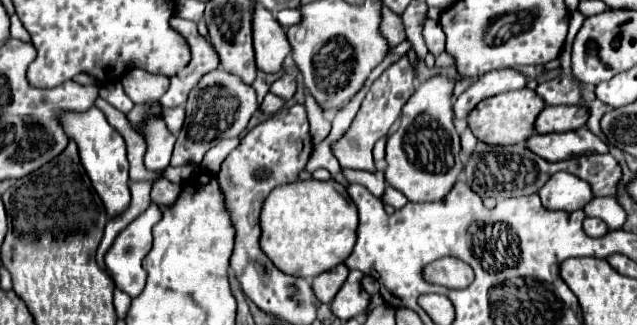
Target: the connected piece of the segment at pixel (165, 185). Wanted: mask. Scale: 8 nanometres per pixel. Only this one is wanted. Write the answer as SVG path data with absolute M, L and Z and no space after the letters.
M159 179L153 189L151 189L151 199L157 203L157 205L169 205L169 203L175 203L175 199L179 197L181 193L181 187L167 181L167 179Z

